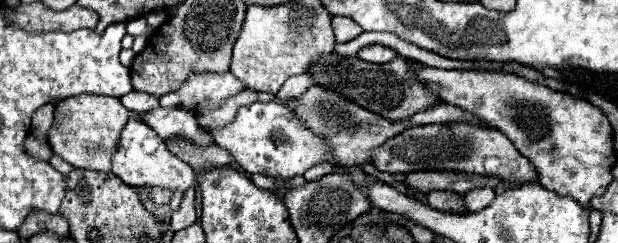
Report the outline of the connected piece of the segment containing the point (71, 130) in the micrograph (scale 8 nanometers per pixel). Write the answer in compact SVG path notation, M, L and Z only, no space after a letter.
M79 94L67 100L61 100L55 106L55 120L49 130L51 150L69 162L75 168L111 172L111 158L119 146L121 130L130 118L130 112L117 98L97 96L97 94Z

